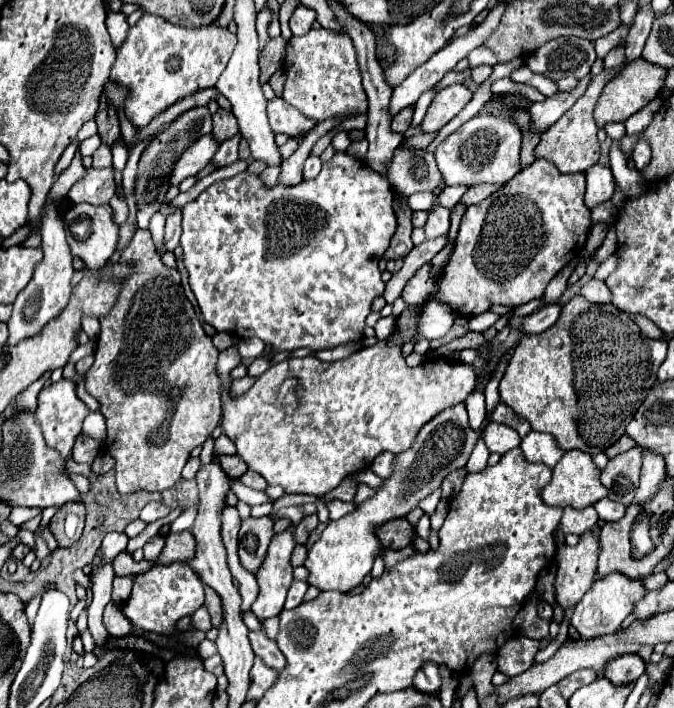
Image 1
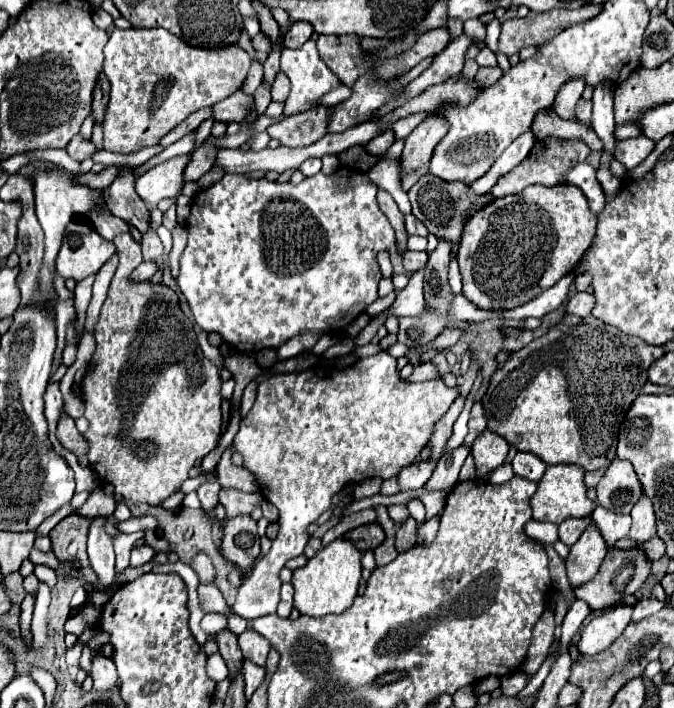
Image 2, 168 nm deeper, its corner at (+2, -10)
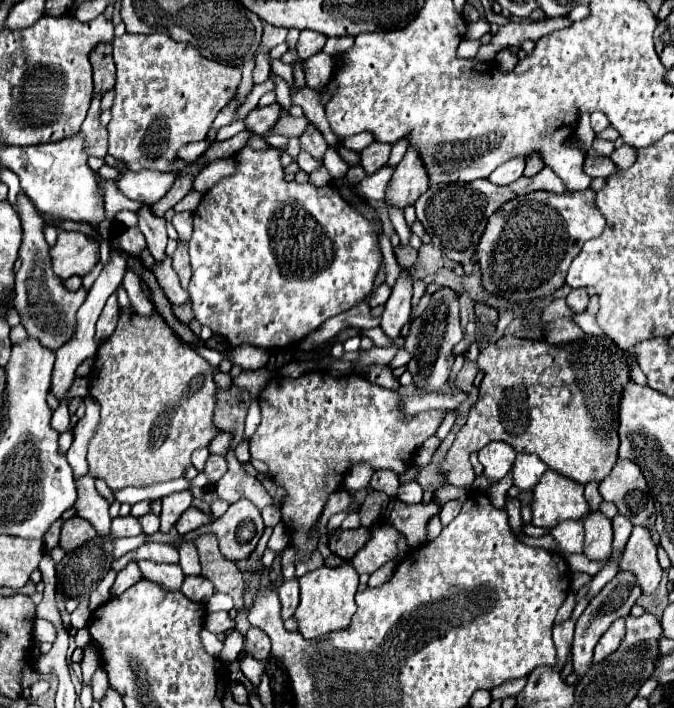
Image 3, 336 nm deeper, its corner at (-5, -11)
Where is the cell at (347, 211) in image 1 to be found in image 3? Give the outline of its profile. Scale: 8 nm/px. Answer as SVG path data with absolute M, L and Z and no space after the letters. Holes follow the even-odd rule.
M247 145L237 153L237 163L239 169L235 175L221 179L213 189L209 189L203 195L203 201L199 207L193 211L193 235L189 241L189 255L191 255L191 267L193 267L193 277L189 283L189 297L193 303L193 313L195 319L209 327L213 333L223 335L233 347L237 345L255 345L263 349L287 349L295 347L303 337L307 337L311 331L321 327L329 317L335 317L355 305L359 305L365 297L371 295L375 287L375 277L379 273L379 267L383 263L381 247L379 247L379 231L381 231L381 219L375 215L373 221L369 221L353 203L349 203L339 187L335 183L329 183L325 187L315 187L311 183L287 183L283 179L283 169L281 169L281 155L283 149L267 149L267 151L251 151Z

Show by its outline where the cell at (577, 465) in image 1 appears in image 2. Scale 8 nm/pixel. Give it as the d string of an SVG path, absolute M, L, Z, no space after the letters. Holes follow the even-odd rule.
M548 466L546 474L538 482L538 490L530 500L532 506L532 518L584 518L590 516L596 504L586 496L586 486L584 486L584 470L576 466Z

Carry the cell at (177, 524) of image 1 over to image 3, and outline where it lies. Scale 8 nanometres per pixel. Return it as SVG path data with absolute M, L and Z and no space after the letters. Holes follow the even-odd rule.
M207 627L201 629L201 641L203 641L203 647L205 647L205 651L207 651L209 655L219 657L219 653L221 653L221 649L223 649L223 643L221 643L211 631L207 631Z

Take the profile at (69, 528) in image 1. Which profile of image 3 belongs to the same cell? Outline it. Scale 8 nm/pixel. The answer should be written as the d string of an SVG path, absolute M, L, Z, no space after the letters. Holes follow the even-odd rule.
M73 517L73 519L63 521L59 547L61 547L65 553L71 553L71 551L75 551L77 547L85 545L87 541L91 541L95 535L97 535L97 533L95 533L93 525L91 525L87 519L83 519L83 517Z

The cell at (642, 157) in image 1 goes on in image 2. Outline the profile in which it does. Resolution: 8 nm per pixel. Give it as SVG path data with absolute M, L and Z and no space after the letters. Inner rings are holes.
M636 136L636 138L628 138L628 140L620 140L616 144L616 154L614 158L618 162L622 162L628 170L636 168L650 152L654 150L654 142L646 136Z

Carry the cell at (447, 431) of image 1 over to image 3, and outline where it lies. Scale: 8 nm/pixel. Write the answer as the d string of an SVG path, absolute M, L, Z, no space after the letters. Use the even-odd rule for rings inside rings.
M345 561L343 565L333 569L317 569L305 573L303 577L299 577L299 585L301 585L301 603L293 617L297 619L299 631L305 639L315 639L325 633L345 629L351 623L357 611L355 593L359 587L359 573L353 569L351 561Z

